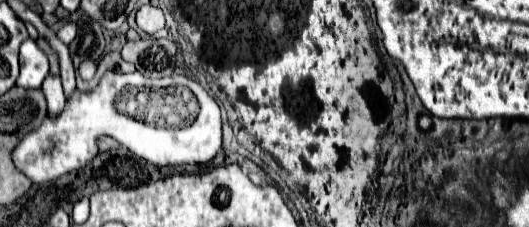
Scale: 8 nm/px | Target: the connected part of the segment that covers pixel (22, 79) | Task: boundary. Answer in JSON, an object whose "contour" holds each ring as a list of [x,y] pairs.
{"contour":[[[27,38],[21,44],[19,64],[21,64],[21,74],[17,78],[17,84],[23,88],[41,88],[43,80],[49,74],[49,62],[45,52],[37,46],[33,38]]]}

